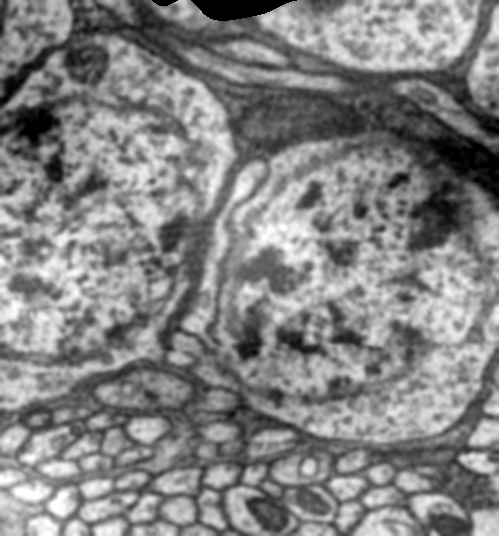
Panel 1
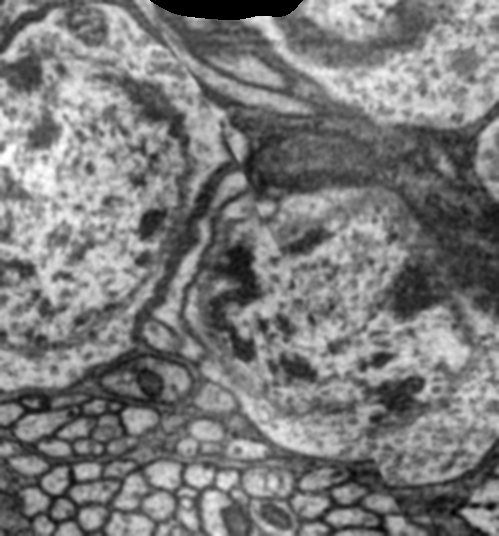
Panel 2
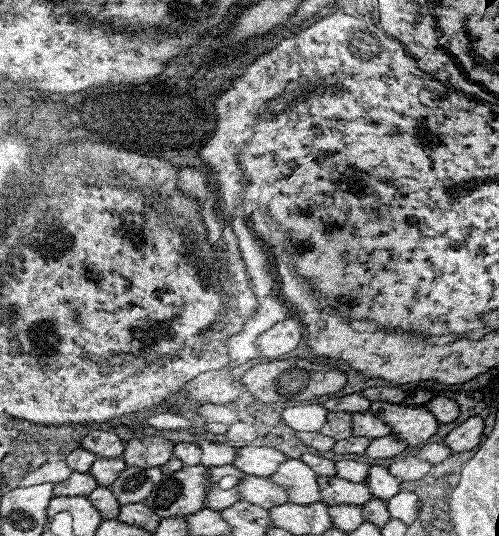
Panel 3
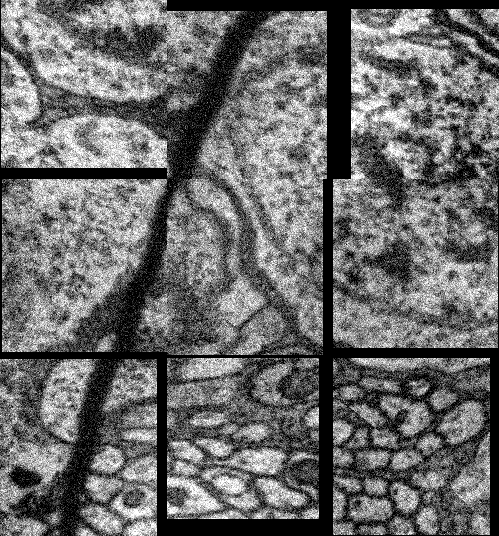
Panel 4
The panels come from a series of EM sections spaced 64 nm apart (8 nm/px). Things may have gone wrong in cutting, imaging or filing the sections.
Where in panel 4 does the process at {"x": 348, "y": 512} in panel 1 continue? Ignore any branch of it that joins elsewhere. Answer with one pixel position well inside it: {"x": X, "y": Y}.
{"x": 98, "y": 517}

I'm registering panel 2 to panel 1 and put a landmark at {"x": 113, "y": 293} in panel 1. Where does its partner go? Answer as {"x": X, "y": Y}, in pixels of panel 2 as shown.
{"x": 83, "y": 281}

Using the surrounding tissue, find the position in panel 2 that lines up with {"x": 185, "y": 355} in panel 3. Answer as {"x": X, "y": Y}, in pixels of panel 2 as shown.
{"x": 257, "y": 380}

